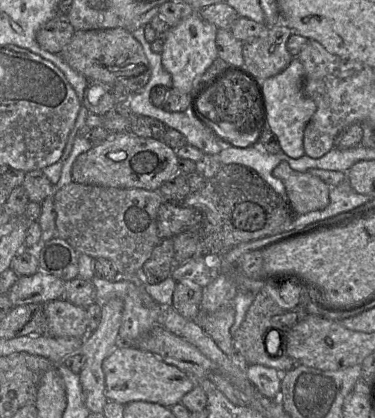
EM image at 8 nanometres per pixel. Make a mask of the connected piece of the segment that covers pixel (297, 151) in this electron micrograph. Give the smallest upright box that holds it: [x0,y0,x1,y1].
[259,57,315,159]

